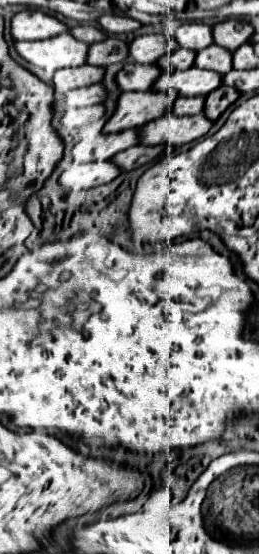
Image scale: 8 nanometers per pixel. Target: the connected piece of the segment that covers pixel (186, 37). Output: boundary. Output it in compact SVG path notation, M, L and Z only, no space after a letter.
M183 23L175 33L173 33L175 41L179 47L183 49L191 49L191 51L201 51L205 47L209 47L213 43L211 37L211 27L205 23Z

